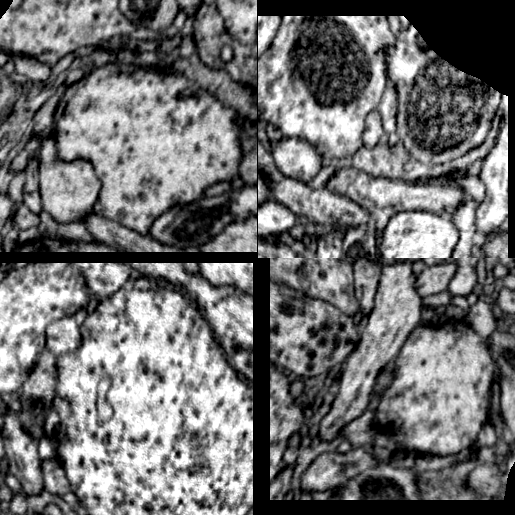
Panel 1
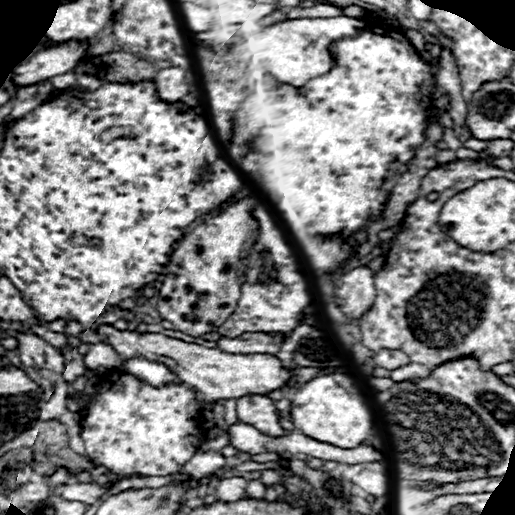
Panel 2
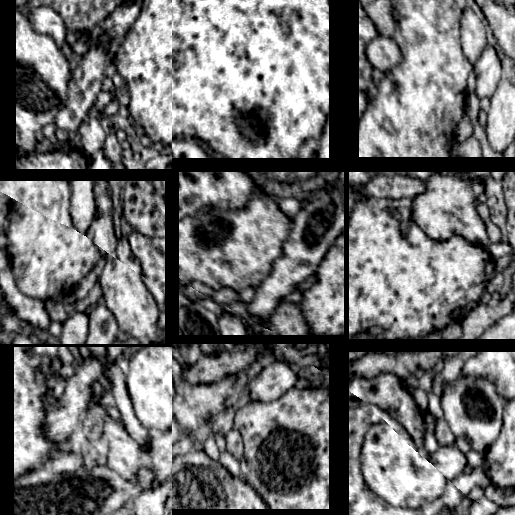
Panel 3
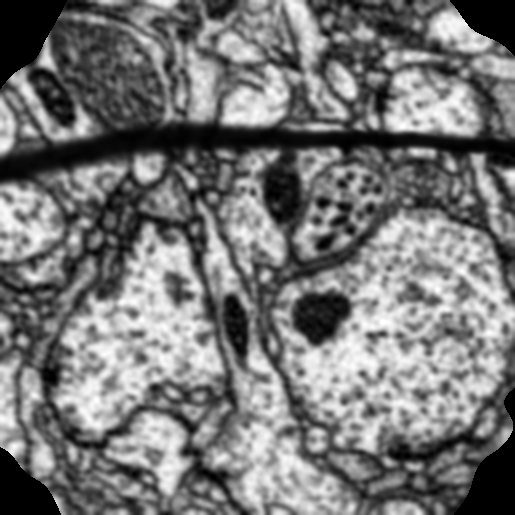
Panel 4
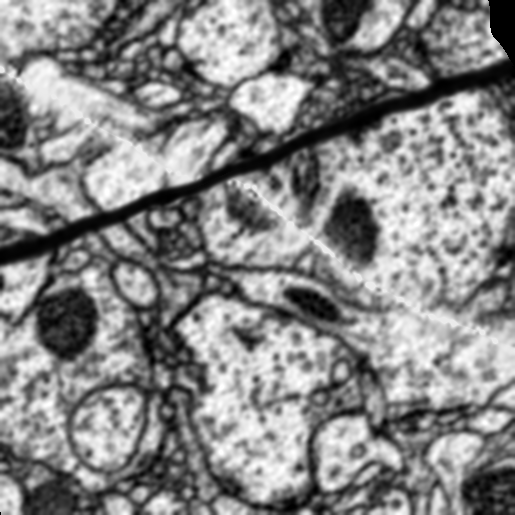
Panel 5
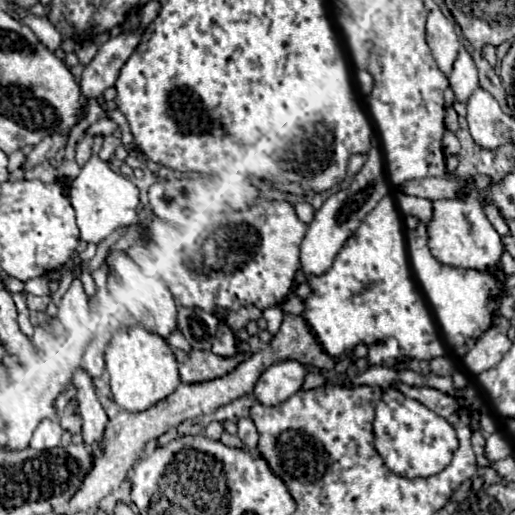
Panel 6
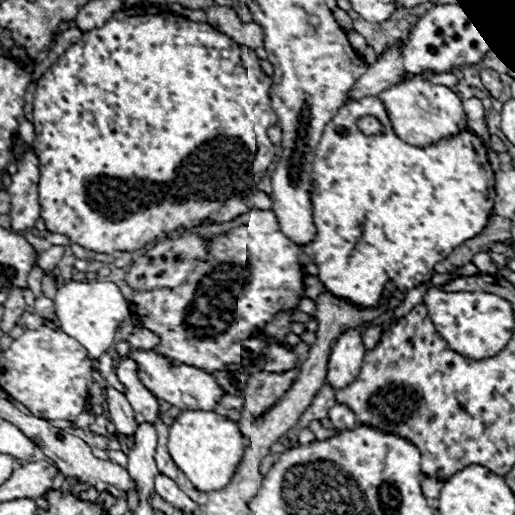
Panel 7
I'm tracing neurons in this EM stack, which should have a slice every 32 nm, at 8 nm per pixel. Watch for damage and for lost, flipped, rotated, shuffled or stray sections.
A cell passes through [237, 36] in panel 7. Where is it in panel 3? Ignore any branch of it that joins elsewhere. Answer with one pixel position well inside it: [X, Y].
[377, 4]

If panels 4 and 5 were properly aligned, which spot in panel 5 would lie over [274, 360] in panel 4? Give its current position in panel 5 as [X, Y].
[378, 306]

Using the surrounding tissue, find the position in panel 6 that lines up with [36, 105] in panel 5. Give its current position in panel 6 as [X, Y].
[50, 438]

